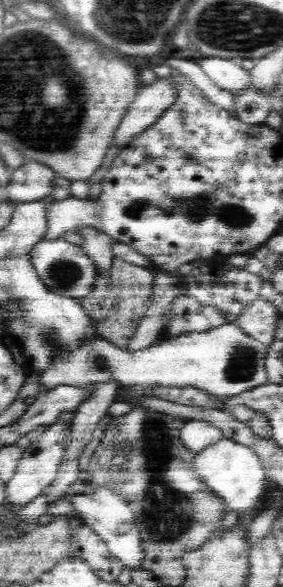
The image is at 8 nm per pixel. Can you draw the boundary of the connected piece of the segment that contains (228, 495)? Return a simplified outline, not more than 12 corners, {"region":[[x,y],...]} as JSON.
{"region":[[221,437],[195,458],[229,510],[255,508],[267,482],[248,446]]}

